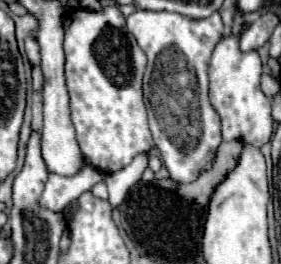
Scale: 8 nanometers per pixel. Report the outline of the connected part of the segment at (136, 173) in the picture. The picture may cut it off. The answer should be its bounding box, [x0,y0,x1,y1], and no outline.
[105,152,149,208]

